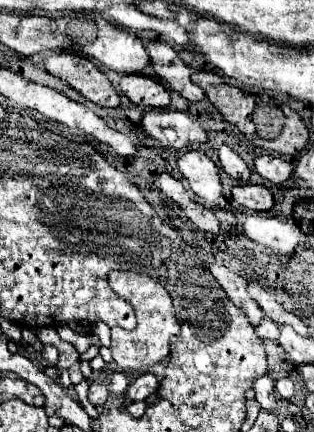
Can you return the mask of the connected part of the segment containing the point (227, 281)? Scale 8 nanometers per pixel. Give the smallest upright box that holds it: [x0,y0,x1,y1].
[209,265,265,327]

